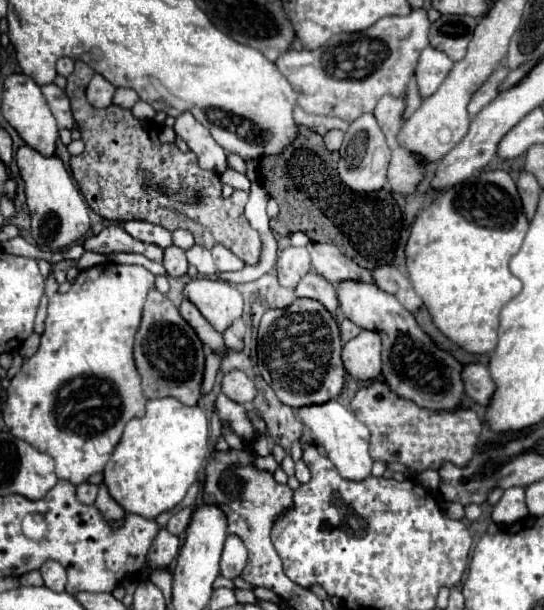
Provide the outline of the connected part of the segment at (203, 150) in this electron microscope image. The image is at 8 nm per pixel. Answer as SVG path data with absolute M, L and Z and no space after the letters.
M189 112L179 116L173 128L185 140L189 150L195 152L199 166L203 170L209 170L209 172L215 172L221 176L229 168L225 150L213 140L213 136L207 132L207 128L203 128L203 124L199 124Z

